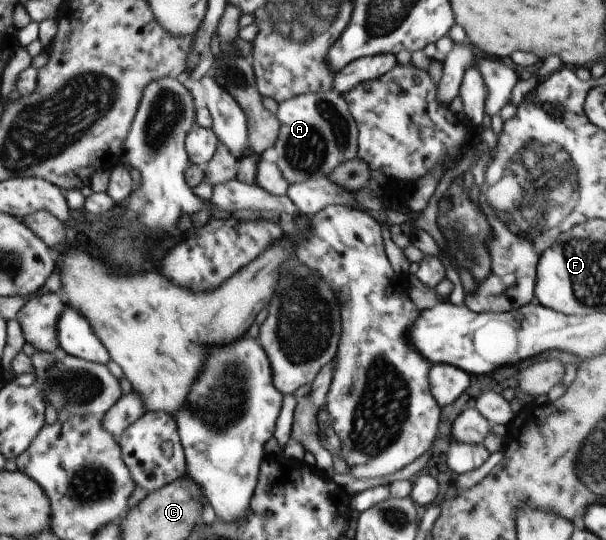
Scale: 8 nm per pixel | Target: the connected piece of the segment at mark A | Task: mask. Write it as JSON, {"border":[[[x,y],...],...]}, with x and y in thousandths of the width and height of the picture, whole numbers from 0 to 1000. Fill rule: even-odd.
{"border":[[[550,165],[545,169],[505,172],[457,189],[452,217],[460,224],[460,254],[455,254],[455,307],[475,341],[495,335],[538,330],[561,302],[587,293],[587,230],[579,217],[573,187]]]}

